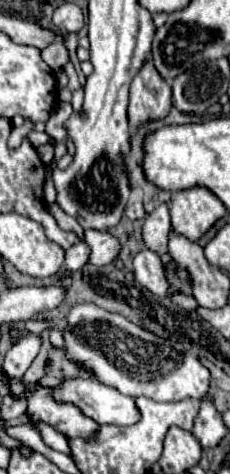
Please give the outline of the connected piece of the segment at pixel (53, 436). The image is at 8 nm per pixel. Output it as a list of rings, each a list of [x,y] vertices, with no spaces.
[[[37,424],[35,428],[39,430],[39,434],[41,434],[43,442],[45,442],[49,448],[53,448],[53,450],[57,450],[57,452],[63,452],[63,454],[67,454],[67,456],[71,456],[71,458],[73,458],[71,448],[69,448],[69,442],[67,442],[67,438],[65,438],[65,436],[61,436],[59,432],[51,430],[51,426]]]

